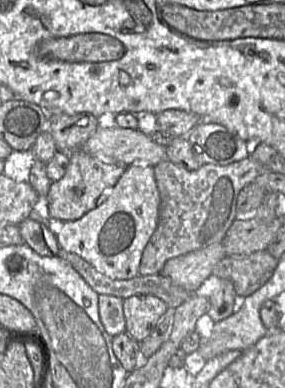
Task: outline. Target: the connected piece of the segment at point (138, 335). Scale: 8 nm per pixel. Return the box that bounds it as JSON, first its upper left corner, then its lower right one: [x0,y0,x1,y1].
[124,295,169,343]

